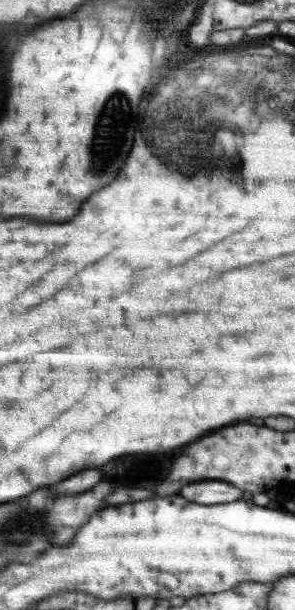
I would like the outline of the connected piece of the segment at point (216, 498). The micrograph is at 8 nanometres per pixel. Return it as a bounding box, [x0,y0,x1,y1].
[178,480,242,504]

